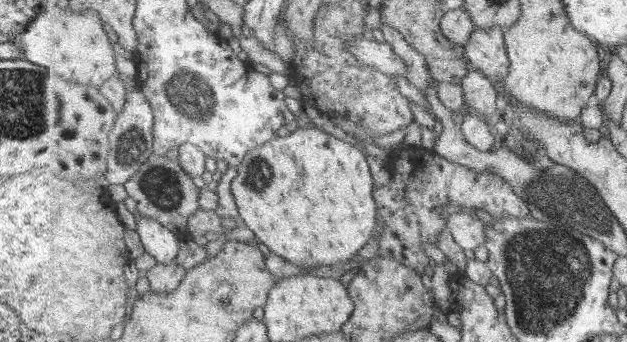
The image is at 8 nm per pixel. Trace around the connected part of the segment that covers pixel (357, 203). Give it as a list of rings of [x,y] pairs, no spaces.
[[[319,126],[300,127],[296,131],[280,136],[266,142],[264,145],[250,151],[238,166],[239,172],[232,183],[231,189],[239,207],[239,219],[265,244],[274,254],[283,257],[286,261],[298,265],[300,268],[314,265],[336,265],[346,263],[352,259],[370,239],[376,229],[376,220],[379,213],[377,200],[374,198],[374,179],[372,179],[371,165],[368,165],[366,154],[362,153],[357,146],[338,139],[328,128]]]

